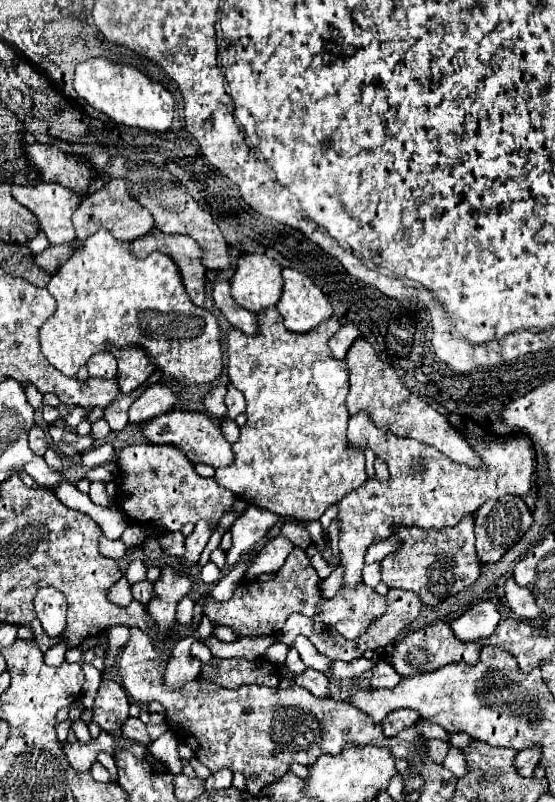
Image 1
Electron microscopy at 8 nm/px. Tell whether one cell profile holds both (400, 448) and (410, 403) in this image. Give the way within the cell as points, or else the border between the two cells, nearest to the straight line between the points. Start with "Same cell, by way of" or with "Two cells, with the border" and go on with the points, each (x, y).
Two cells, with the border (367, 415), (373, 421), (374, 426), (377, 426), (379, 429), (388, 431), (397, 437), (417, 440), (425, 445), (435, 447), (440, 452)

